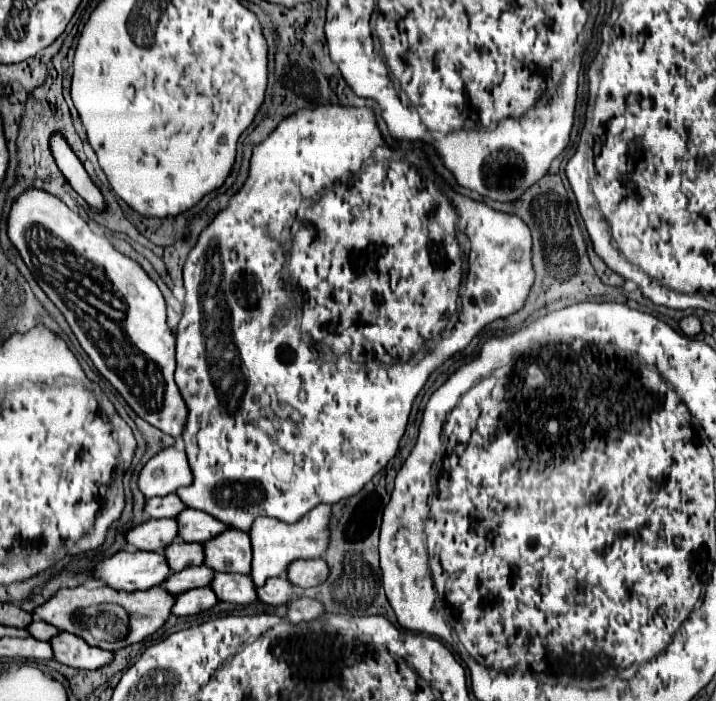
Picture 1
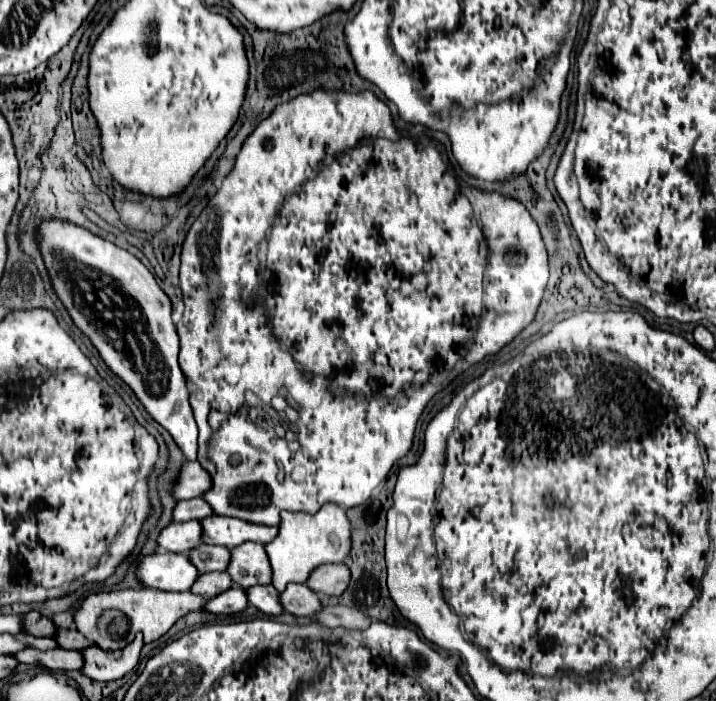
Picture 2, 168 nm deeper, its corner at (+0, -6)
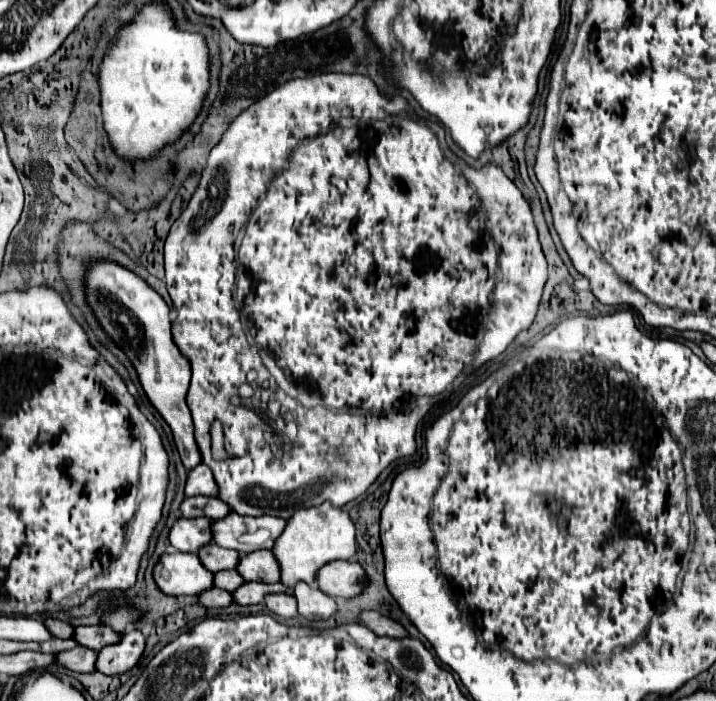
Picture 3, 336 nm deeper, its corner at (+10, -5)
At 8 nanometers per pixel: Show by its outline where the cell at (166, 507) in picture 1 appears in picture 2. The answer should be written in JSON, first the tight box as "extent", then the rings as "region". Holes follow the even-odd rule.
{"extent":[174,499,214,521],"region":[[[190,499],[190,501],[178,501],[174,509],[174,521],[192,521],[192,519],[206,519],[214,515],[212,507],[204,499]]]}

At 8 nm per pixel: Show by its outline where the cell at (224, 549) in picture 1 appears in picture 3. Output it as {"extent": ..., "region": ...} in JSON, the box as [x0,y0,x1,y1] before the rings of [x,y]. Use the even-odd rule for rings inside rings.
{"extent":[236,550,280,582],"region":[[[256,550],[242,556],[236,570],[246,582],[280,582],[280,568],[270,550]]]}

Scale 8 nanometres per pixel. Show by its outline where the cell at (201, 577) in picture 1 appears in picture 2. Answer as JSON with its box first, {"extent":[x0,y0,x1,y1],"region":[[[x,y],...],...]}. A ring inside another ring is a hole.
{"extent":[192,571,234,599],"region":[[[224,571],[224,573],[204,573],[200,577],[200,581],[196,581],[196,587],[192,587],[192,593],[198,595],[208,595],[208,599],[228,591],[234,585],[232,577]]]}

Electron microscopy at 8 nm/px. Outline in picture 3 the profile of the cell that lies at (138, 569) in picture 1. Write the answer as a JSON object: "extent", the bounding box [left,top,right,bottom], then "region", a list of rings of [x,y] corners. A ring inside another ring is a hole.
{"extent":[154,552,212,596],"region":[[[164,552],[154,566],[156,586],[170,596],[196,596],[212,588],[212,572],[208,572],[196,554]]]}

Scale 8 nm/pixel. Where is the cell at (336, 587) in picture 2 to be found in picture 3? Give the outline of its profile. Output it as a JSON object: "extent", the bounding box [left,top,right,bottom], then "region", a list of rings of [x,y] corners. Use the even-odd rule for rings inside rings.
{"extent":[316,560,364,598],"region":[[[334,560],[318,570],[316,584],[328,596],[352,598],[362,592],[364,570],[358,562]]]}

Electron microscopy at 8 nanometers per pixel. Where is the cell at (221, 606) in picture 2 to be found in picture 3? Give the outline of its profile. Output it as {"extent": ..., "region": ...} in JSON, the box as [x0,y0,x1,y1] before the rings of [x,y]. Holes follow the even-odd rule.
{"extent":[234,582,292,606],"region":[[[244,582],[234,590],[234,604],[248,606],[248,604],[260,604],[266,594],[270,592],[286,592],[292,594],[292,588],[286,588],[282,584],[262,584],[262,582]]]}

